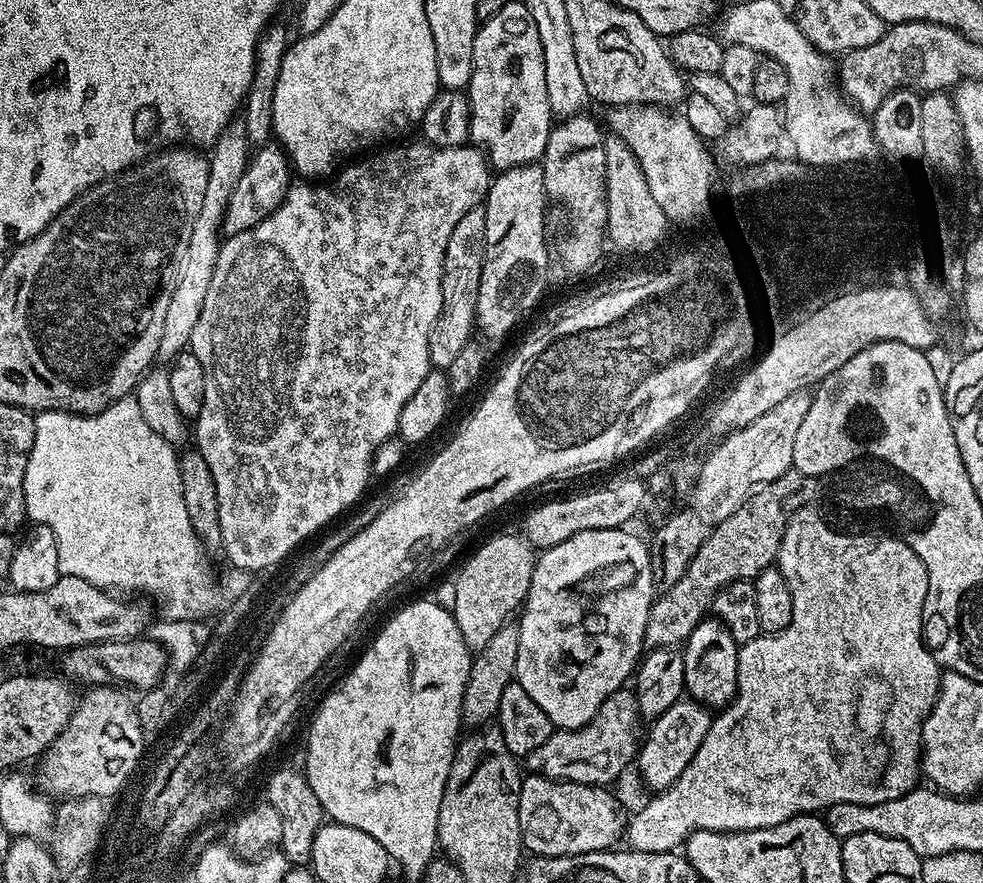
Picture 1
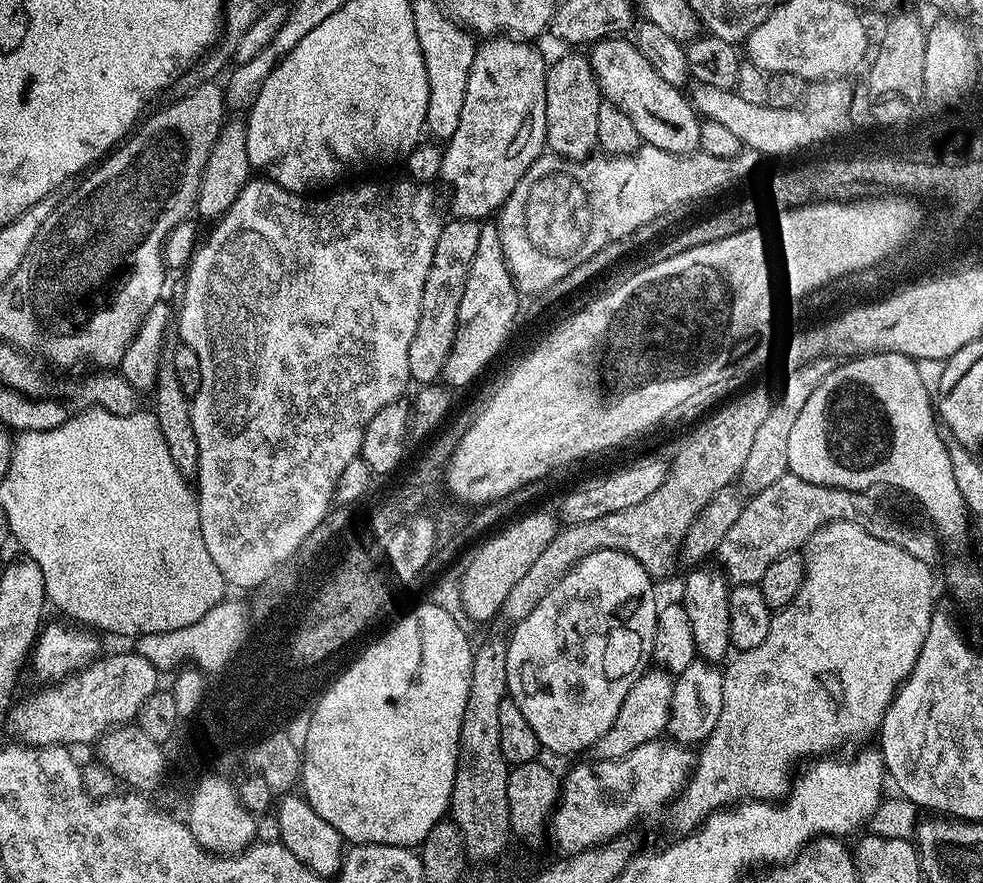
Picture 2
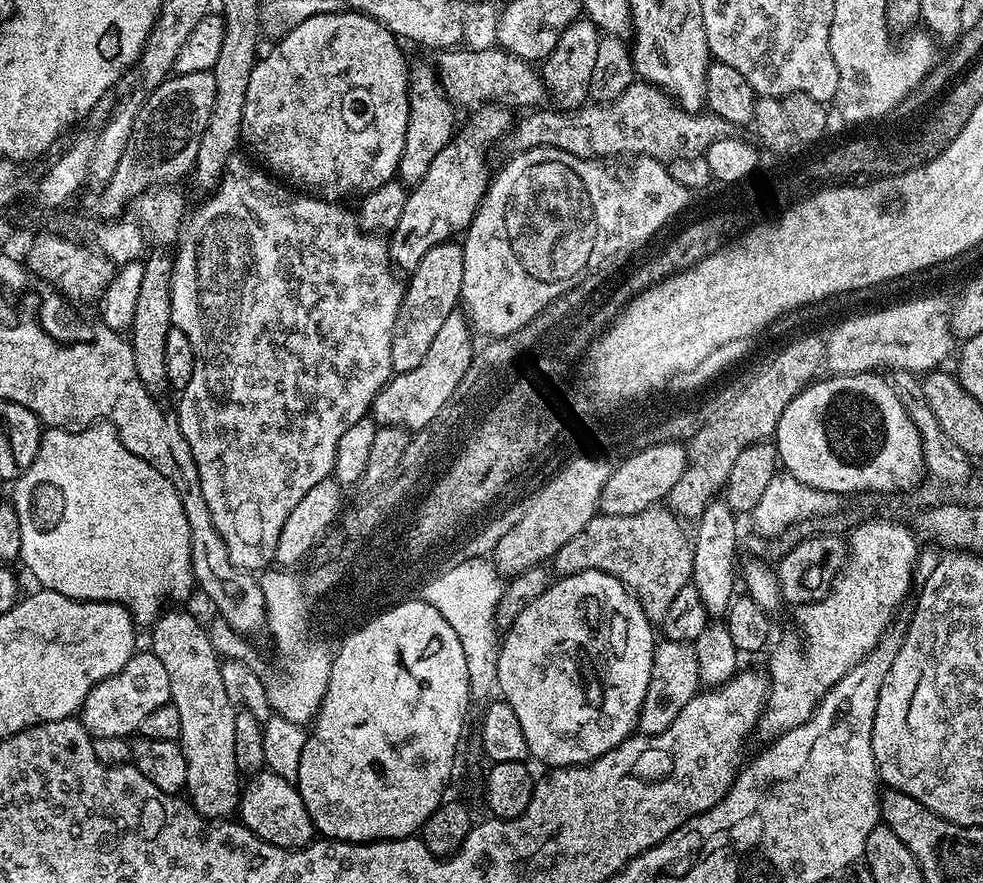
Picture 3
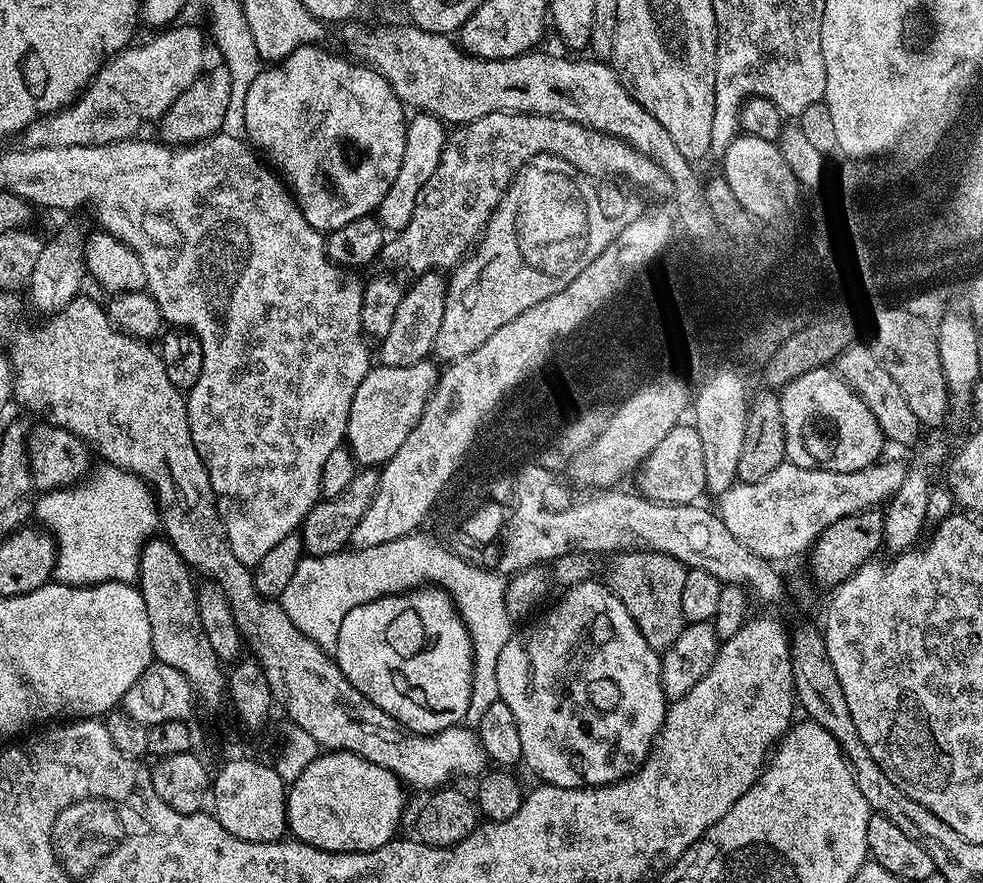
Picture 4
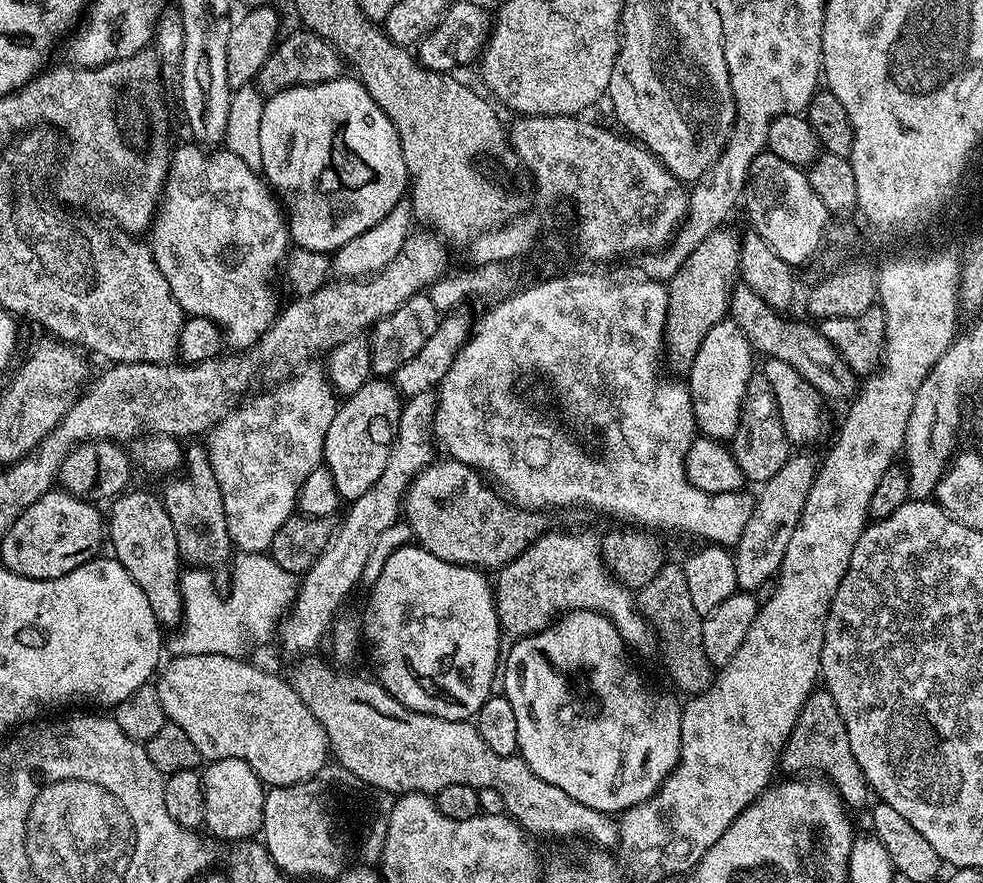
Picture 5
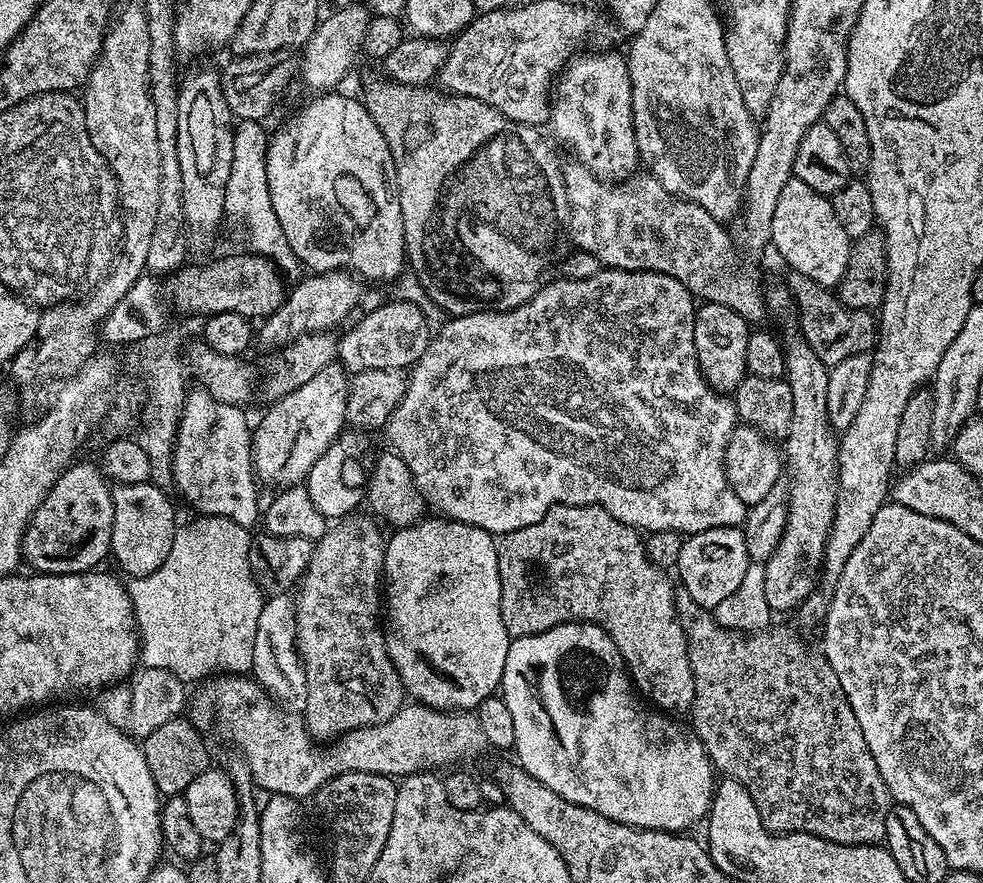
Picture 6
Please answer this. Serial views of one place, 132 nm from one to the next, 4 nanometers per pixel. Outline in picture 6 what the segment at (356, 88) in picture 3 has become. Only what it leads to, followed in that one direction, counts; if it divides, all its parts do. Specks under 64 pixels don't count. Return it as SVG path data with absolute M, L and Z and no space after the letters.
M332 90L320 94L317 100L312 100L297 116L292 116L285 122L284 128L271 133L266 154L266 182L270 186L270 202L274 206L274 214L278 214L278 222L282 226L282 234L286 234L286 242L290 242L290 250L298 257L301 265L313 273L338 272L347 270L355 274L361 281L392 280L400 271L406 268L406 253L404 251L404 227L402 226L402 210L400 197L395 190L396 171L394 158L390 154L390 146L386 146L386 138L382 138L382 130L374 126L374 118L365 110L363 103L352 96L339 96L339 91Z

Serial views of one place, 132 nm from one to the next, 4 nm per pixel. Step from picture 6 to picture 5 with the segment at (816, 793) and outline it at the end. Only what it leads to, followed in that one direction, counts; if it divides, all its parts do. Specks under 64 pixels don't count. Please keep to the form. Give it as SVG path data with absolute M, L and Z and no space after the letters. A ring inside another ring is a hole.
M665 563L657 576L644 588L639 589L640 612L656 633L658 648L664 651L664 664L672 675L672 680L687 694L705 692L713 682L714 669L702 646L703 619L694 610L690 589L686 587L686 574L679 563ZM816 690L809 696L807 704L800 712L800 722L794 726L788 745L784 748L782 768L785 768L788 774L804 774L807 768L812 774L823 774L839 792L849 809L855 810L864 803L865 805L869 803L868 779L864 777L854 758L854 750L850 750L850 734L846 722L827 690Z

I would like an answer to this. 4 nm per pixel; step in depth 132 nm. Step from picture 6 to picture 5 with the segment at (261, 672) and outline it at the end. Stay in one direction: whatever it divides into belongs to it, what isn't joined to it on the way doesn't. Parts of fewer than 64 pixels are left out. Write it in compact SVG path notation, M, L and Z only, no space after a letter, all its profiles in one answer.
M423 392L407 397L400 409L400 421L396 427L396 439L392 442L390 458L386 458L386 470L378 477L378 482L362 494L362 498L351 501L343 513L344 521L335 529L332 541L314 562L314 566L303 573L299 581L299 592L291 609L278 624L280 644L288 652L312 654L317 650L320 639L325 639L338 613L340 603L352 592L356 583L361 583L366 562L378 536L394 526L401 519L404 494L410 482L419 472L433 463L432 419L436 417L436 398L432 392Z

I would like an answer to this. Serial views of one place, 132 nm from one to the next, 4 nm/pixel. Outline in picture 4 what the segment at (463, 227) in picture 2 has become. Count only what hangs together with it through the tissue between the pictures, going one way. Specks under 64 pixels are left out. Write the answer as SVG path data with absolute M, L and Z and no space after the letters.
M439 271L424 272L411 281L413 284L407 285L402 302L398 302L398 310L394 313L390 334L379 341L378 360L381 365L414 366L432 356L434 338L438 338L438 329L442 326L448 293L448 280L440 276L443 275Z

